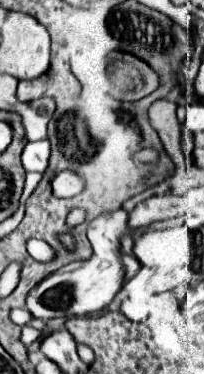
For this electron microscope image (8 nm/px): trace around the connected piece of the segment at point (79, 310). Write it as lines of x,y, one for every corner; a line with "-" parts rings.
115,210
91,220
88,239
93,246
93,256
89,260
71,262
51,276
47,276
39,286
35,286
35,318
51,320
57,316
89,316
105,310
113,298
123,290
123,264
121,264
121,236
129,228
129,212

